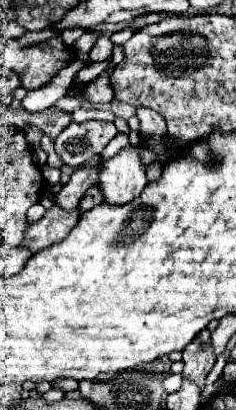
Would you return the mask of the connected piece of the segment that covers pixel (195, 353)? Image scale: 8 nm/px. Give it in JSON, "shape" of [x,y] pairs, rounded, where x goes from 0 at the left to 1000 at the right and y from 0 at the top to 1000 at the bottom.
{"shape":[[[881,802],[839,812],[839,822],[771,856],[771,880],[780,880],[771,915],[822,924],[847,939],[847,949],[864,949],[864,924],[915,880]]]}

